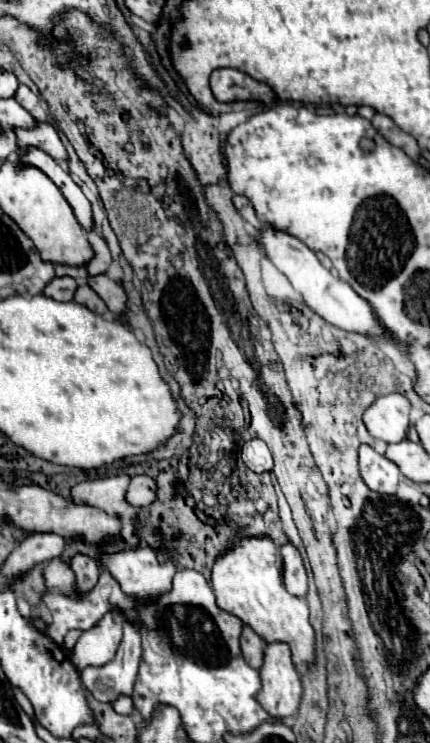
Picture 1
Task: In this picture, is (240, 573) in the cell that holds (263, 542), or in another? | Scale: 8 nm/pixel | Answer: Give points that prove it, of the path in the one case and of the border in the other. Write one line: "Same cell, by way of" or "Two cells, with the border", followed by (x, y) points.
Same cell, by way of (242, 557)

